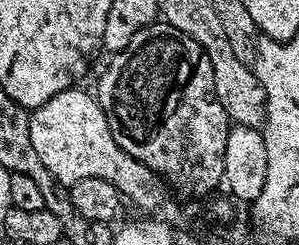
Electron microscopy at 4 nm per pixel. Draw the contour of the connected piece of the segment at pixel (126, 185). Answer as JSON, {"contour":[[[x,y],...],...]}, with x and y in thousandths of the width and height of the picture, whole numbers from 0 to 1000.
{"contour":[[[247,355],[241,363],[217,363],[214,376],[197,388],[174,396],[157,420],[134,429],[127,445],[107,449],[97,461],[97,531],[104,535],[104,600],[117,600],[117,633],[130,641],[130,665],[157,690],[167,714],[177,718],[181,743],[197,755],[214,755],[221,763],[237,763],[251,747],[264,747],[264,731],[358,731],[381,755],[395,788],[405,792],[408,808],[448,820],[472,853],[525,853],[538,837],[538,788],[525,776],[525,755],[532,759],[528,735],[518,714],[502,702],[485,673],[448,653],[438,633],[425,633],[425,616],[411,616],[411,600],[398,600],[385,584],[385,551],[371,551],[371,518],[365,514],[365,490],[351,465],[341,416],[324,416],[318,400],[298,380],[281,380],[271,355]]]}

